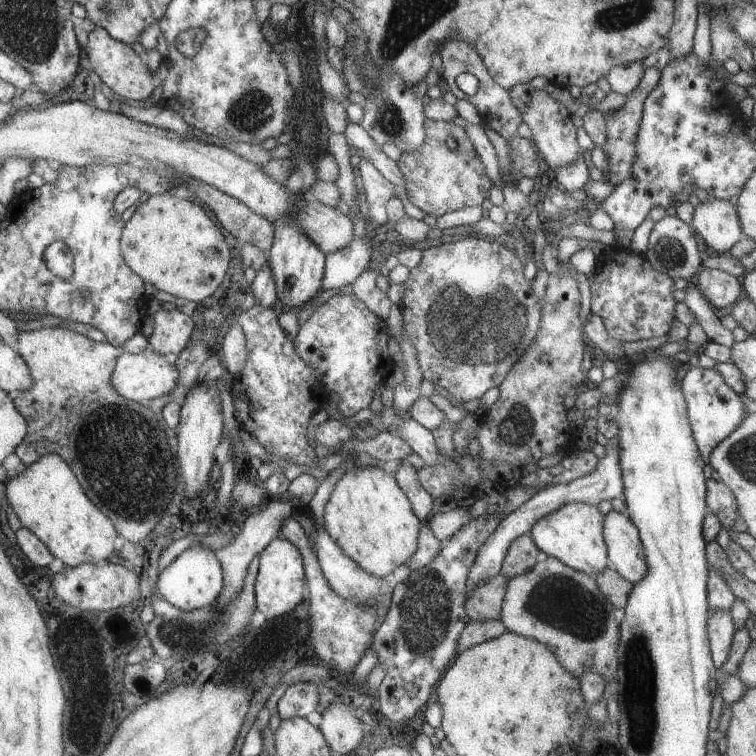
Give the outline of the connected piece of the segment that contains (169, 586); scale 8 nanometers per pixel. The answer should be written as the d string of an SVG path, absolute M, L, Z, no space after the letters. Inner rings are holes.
M192 545L160 572L157 594L168 604L182 611L211 606L224 591L225 570L216 551L207 546Z

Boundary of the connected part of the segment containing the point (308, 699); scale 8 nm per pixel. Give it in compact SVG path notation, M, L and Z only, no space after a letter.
M295 683L290 686L278 701L278 713L282 721L295 717L305 718L316 711L319 693L308 683Z

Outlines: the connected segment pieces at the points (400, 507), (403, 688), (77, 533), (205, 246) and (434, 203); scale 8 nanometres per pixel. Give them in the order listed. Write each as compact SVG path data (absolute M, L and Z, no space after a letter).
M356 465L338 480L326 504L323 528L346 556L354 560L366 573L378 579L392 573L397 566L404 565L415 553L417 540L420 538L420 520L414 514L406 494L398 487L394 474L377 465Z
M498 514L487 516L487 518L486 516L485 518L476 517L465 523L450 539L442 542L438 555L428 565L415 569L408 576L408 580L398 582L394 586L388 611L373 636L372 645L378 655L378 663L381 663L387 670L376 694L375 710L394 724L403 725L424 708L434 688L437 688L438 680L442 678L442 674L445 674L444 670L454 658L456 646L459 646L456 644L458 636L461 636L470 622L468 614L464 612L464 598L468 598L468 588L470 588L468 586L470 570L477 559L478 552L489 537L497 531L500 524Z
M53 453L42 456L6 482L5 494L21 526L30 530L64 565L101 564L112 556L118 532L110 518L88 499L64 458Z
M160 192L151 194L146 202L138 206L130 221L126 222L126 260L130 260L130 268L137 276L153 284L157 290L198 304L212 296L225 282L230 264L230 248L222 230L202 206L176 198L173 192Z
M428 119L424 143L416 151L404 151L401 155L397 164L405 179L406 194L420 214L442 217L448 212L481 206L488 198L492 182L486 176L466 130L452 121Z

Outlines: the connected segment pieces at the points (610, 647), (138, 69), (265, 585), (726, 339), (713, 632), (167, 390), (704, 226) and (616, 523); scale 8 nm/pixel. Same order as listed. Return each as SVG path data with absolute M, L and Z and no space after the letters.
M548 557L544 562L534 564L530 571L509 579L499 620L504 624L506 631L540 641L541 644L548 646L558 657L562 666L574 677L579 678L586 669L594 669L594 672L608 682L608 680L614 680L617 665L620 663L617 660L620 628L614 618L614 609L614 606L597 588L595 576L569 568L560 560Z
M96 27L88 34L88 44L86 44L86 55L96 74L102 79L102 83L114 91L114 95L119 100L131 100L138 103L144 102L154 92L154 78L148 68L144 68L142 60L138 54L132 50L130 45L123 44L116 40L104 28Z
M274 538L267 548L259 554L260 567L257 577L257 606L261 619L272 621L286 616L304 600L304 584L308 572L304 572L305 560L302 552L285 538Z
M695 281L690 282L683 290L686 291L684 303L694 315L696 323L708 335L708 340L731 348L735 344L731 331L722 326L721 314L717 313L709 301L700 293Z
M730 610L714 611L709 617L709 645L712 646L713 664L718 671L728 662L732 652L732 634L736 626L732 622Z
M151 349L140 354L124 352L117 360L116 370L112 375L112 386L128 401L147 404L153 399L169 395L180 383L180 373L174 365L170 365L164 357Z
M709 196L693 213L692 228L716 254L731 251L744 237L737 209L729 200Z
M612 510L605 517L605 544L608 546L610 569L632 585L646 573L645 550L640 533L628 514Z

